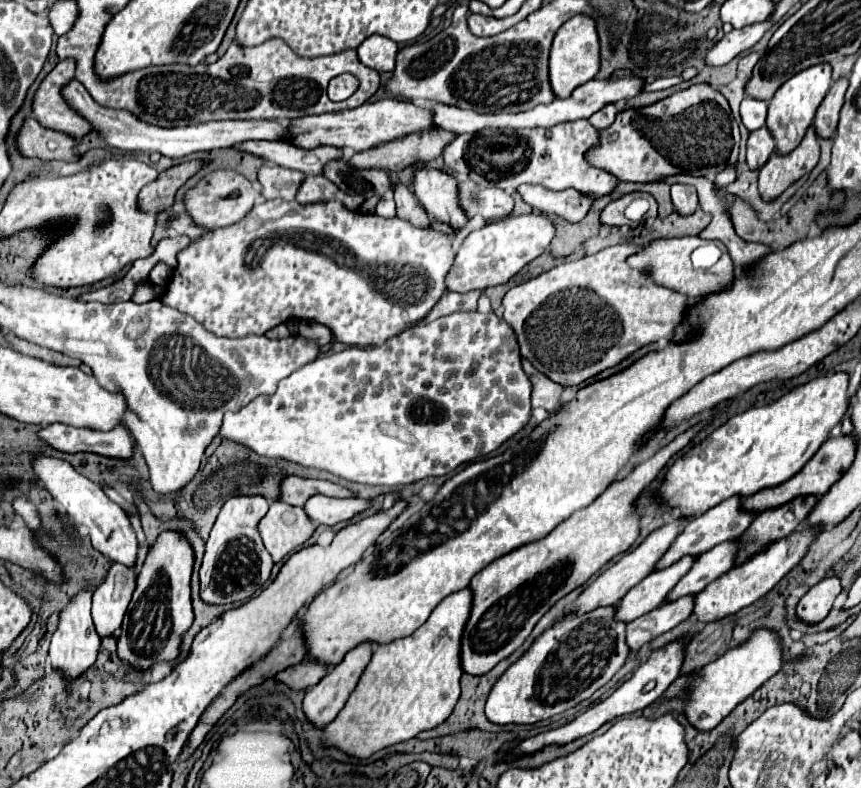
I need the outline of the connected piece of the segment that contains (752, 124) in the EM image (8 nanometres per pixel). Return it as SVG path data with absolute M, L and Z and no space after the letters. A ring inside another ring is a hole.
M746 97L740 103L740 117L742 117L742 123L748 131L756 131L756 129L764 127L766 107L768 107L766 101L760 101L760 99L754 99L754 97Z

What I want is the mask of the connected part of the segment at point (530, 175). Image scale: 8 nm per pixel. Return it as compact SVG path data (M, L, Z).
M568 121L548 129L482 129L476 133L458 135L442 153L444 167L486 187L514 191L522 183L544 185L552 191L576 189L582 195L600 199L610 195L618 181L608 171L588 163L586 151L598 145L598 129L588 121Z

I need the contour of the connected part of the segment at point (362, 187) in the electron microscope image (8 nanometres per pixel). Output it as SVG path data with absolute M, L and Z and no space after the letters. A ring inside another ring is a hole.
M336 159L326 165L324 175L350 195L392 197L392 181L384 169L354 169L346 159Z

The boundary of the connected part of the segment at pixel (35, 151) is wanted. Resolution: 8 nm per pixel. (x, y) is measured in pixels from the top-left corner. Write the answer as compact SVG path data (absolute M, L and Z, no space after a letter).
M28 117L20 135L18 147L26 157L34 157L40 161L78 161L80 153L76 151L78 141L66 133L46 129L36 123L34 117Z

